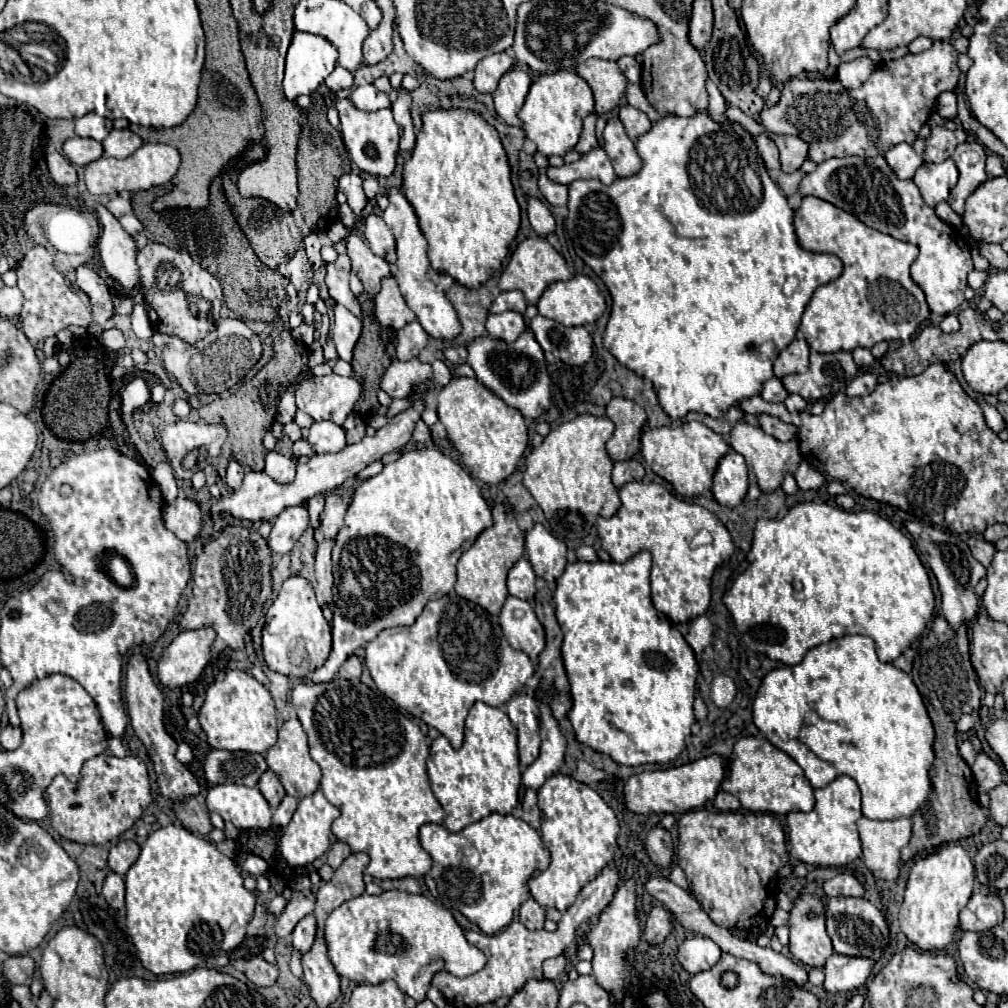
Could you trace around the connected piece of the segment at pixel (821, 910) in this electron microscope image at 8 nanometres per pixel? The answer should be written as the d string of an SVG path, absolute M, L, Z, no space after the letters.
M802 893L794 899L788 917L788 949L800 963L808 967L824 967L826 959L834 953L824 923L826 905L818 895Z

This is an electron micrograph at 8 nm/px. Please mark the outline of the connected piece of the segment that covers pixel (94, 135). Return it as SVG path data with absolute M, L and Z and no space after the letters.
M86 113L84 117L76 119L76 133L80 137L90 137L96 141L102 141L112 131L112 121L106 117L100 117L96 113Z

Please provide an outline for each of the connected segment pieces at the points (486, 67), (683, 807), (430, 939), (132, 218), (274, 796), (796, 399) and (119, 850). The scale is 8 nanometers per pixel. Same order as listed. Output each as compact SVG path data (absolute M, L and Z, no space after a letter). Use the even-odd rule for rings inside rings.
M494 53L484 57L482 61L478 61L478 67L474 71L474 87L480 93L494 93L500 77L510 71L512 65L514 59L508 53Z
M708 755L704 759L670 767L664 771L650 771L632 775L624 785L624 803L626 809L640 815L652 813L686 813L690 809L702 807L706 801L714 799L724 779L724 761L718 755Z
M384 891L378 897L366 893L354 897L330 913L324 937L328 957L340 977L356 983L394 979L398 987L416 1001L426 997L430 979L438 969L446 969L456 977L466 977L486 965L484 953L466 941L452 913L424 895ZM378 941L384 945L378 947Z
M134 213L124 215L124 217L120 219L120 225L122 225L122 227L124 227L124 231L126 231L128 235L132 235L132 237L136 237L136 235L138 235L138 231L142 229L142 223L136 219L136 215L134 215Z
M266 771L266 773L260 777L260 781L258 781L258 789L260 789L260 793L264 795L264 799L268 801L268 805L270 805L272 811L280 805L282 797L286 795L286 791L284 791L280 779L278 779L272 771Z
M794 393L788 395L784 403L786 403L786 407L788 407L790 413L798 413L798 411L804 411L806 409L806 401L800 395L794 395Z
M118 841L118 843L112 845L112 849L110 849L108 867L110 867L114 873L124 875L124 873L134 865L134 861L138 859L138 853L140 853L138 843L134 843L134 841Z

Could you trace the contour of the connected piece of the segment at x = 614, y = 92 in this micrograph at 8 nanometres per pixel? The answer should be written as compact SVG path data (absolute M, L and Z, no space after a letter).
M586 59L584 63L580 63L576 67L578 75L584 77L588 81L588 85L594 91L594 113L596 115L604 115L608 111L612 111L620 99L624 97L628 79L624 77L624 73L618 69L618 65L614 61L604 61L604 59Z

